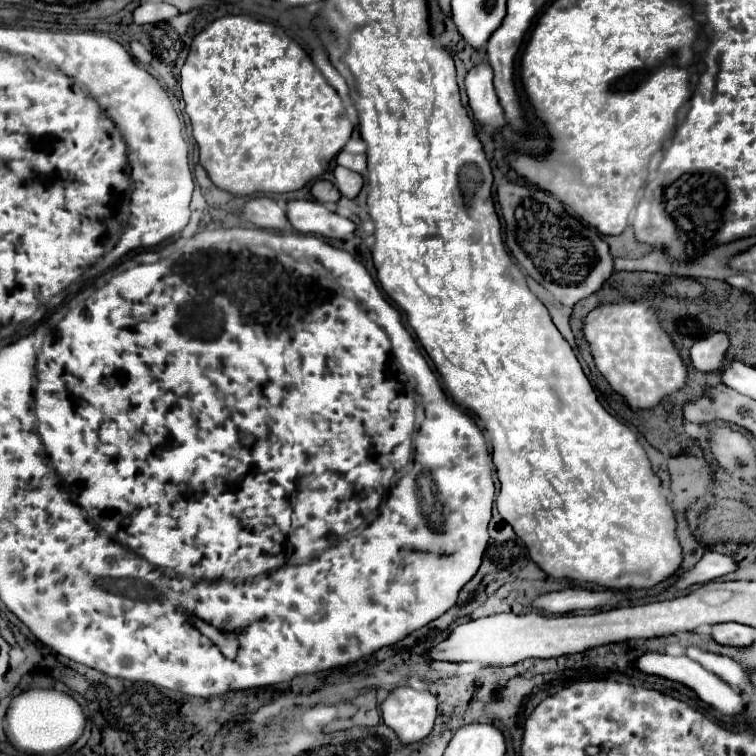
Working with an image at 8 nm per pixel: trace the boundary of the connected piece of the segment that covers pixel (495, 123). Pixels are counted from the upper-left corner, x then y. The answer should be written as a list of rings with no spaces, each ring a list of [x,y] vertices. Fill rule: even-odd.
[[[477,63],[469,69],[465,77],[465,89],[477,121],[489,127],[501,127],[505,123],[503,109],[493,89],[493,69],[489,63]]]

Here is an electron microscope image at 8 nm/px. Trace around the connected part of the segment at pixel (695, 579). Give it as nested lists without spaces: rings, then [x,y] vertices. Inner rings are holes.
[[[707,551],[703,555],[703,559],[687,575],[683,575],[679,579],[675,589],[685,589],[685,587],[695,585],[695,583],[709,583],[709,581],[713,581],[717,577],[733,573],[735,567],[737,567],[735,557],[721,555],[721,553],[715,553],[715,551]]]

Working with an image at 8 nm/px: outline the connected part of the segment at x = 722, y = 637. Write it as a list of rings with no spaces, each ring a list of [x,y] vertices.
[[[719,623],[711,627],[711,637],[719,645],[733,645],[733,647],[747,647],[755,639],[755,629],[741,625],[741,623]]]

